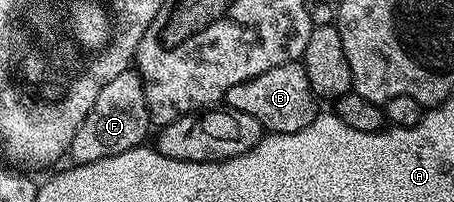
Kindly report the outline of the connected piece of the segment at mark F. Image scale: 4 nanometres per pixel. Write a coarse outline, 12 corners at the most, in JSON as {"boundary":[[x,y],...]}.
{"boundary":[[131,68],[100,88],[68,151],[83,166],[120,156],[152,130]]}

